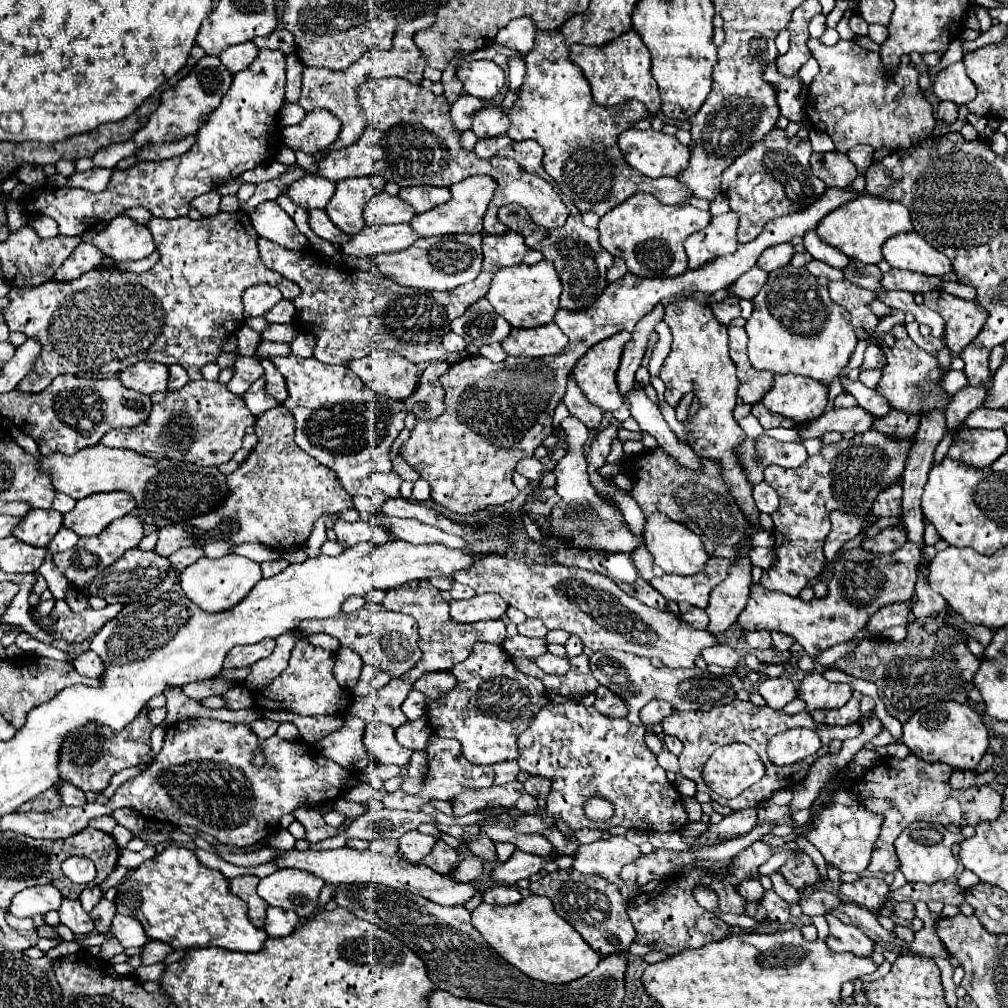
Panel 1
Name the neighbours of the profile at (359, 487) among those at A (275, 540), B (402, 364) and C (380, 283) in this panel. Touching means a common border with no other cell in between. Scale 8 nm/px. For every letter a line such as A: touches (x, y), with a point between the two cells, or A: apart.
A: touches (313, 456)
B: touches (370, 387)
C: touches (327, 362)

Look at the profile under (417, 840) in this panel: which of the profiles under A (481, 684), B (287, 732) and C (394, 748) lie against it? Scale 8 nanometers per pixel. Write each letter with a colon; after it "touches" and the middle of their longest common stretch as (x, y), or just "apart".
A: apart
B: apart
C: apart

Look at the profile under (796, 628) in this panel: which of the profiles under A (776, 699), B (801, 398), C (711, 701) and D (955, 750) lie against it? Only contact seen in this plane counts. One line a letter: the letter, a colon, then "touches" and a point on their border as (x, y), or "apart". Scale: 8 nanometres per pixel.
A: apart
B: apart
C: apart
D: apart

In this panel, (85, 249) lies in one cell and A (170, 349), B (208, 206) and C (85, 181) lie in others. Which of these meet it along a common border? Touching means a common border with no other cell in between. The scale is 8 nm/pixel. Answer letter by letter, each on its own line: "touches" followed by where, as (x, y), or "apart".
A: touches (75, 278)
B: apart
C: apart

